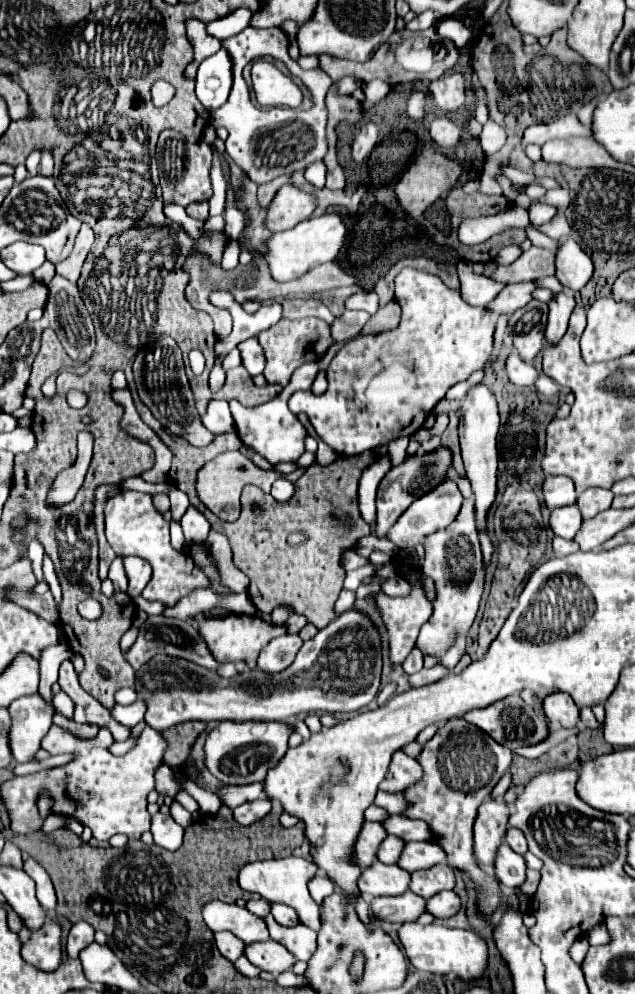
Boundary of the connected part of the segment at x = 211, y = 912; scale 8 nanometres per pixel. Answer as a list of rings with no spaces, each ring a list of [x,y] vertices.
[[[208,901],[202,907],[202,919],[210,931],[230,931],[240,937],[244,943],[252,941],[268,941],[268,929],[264,919],[252,915],[248,909],[236,903],[222,903],[222,901]]]

